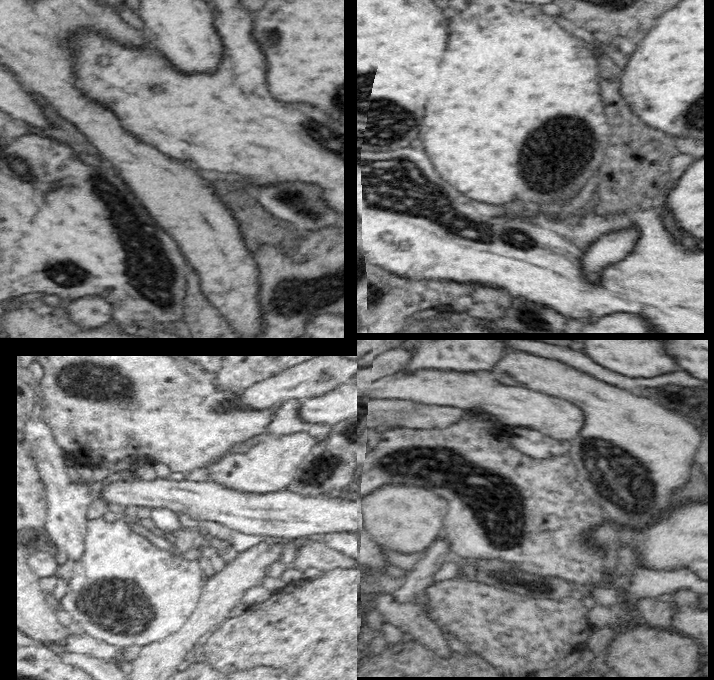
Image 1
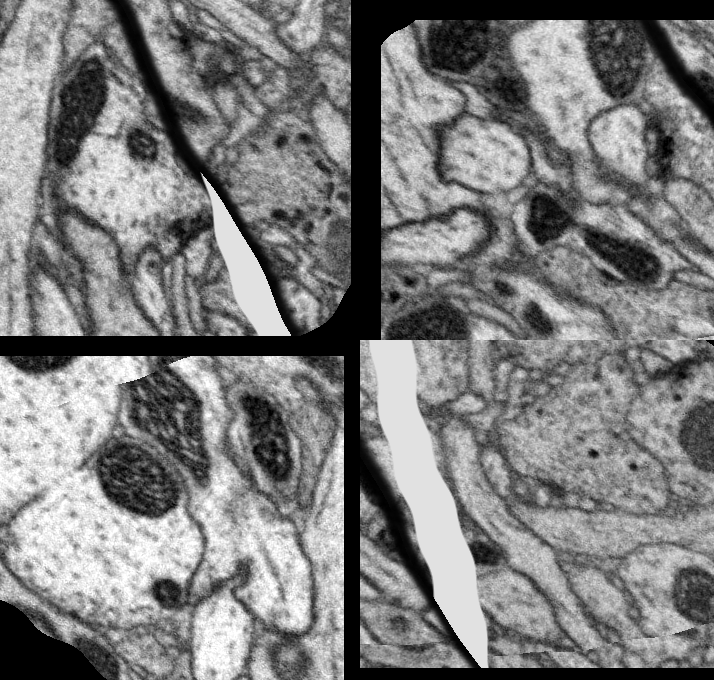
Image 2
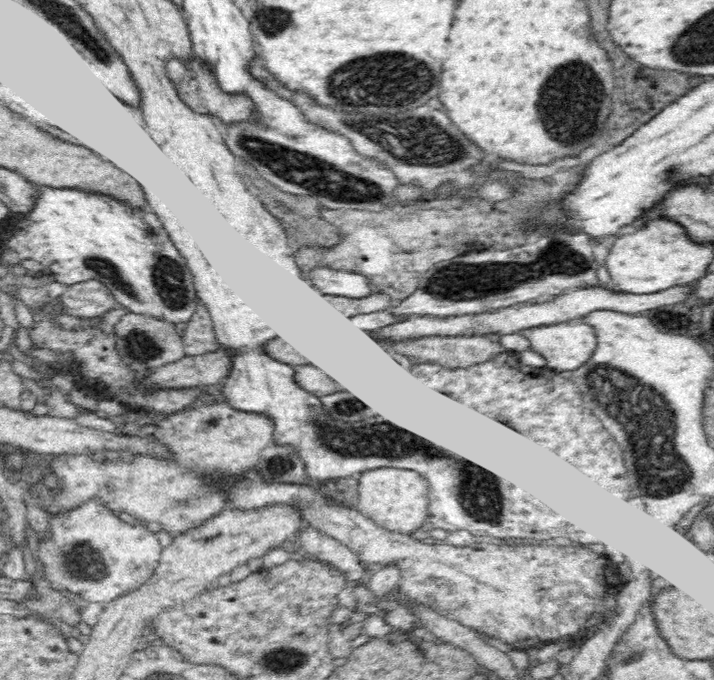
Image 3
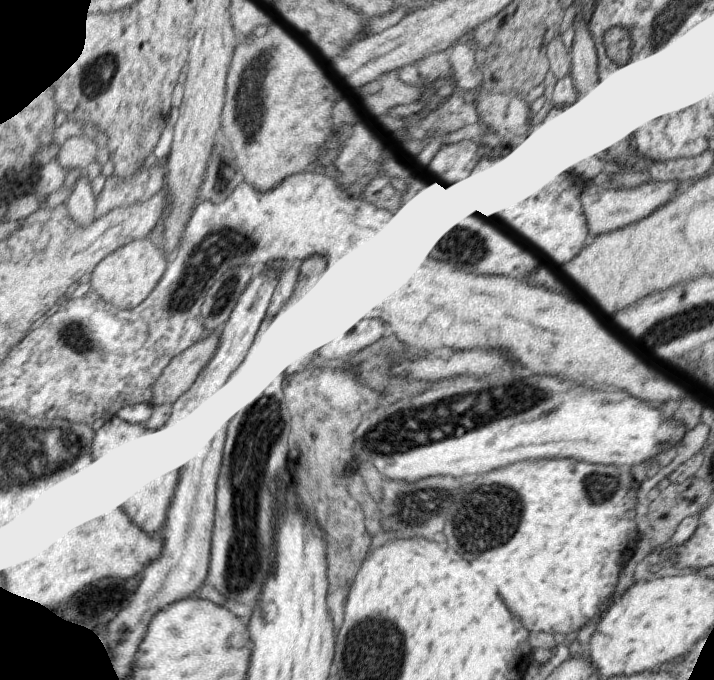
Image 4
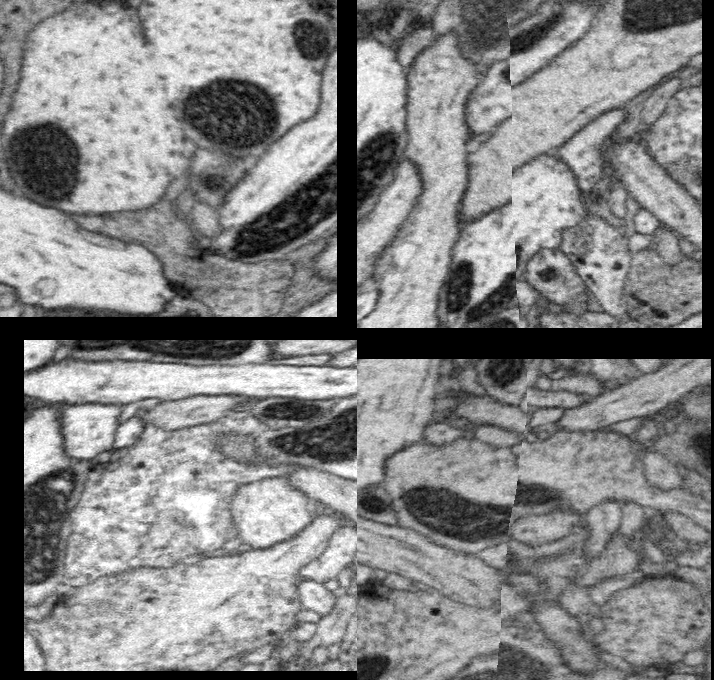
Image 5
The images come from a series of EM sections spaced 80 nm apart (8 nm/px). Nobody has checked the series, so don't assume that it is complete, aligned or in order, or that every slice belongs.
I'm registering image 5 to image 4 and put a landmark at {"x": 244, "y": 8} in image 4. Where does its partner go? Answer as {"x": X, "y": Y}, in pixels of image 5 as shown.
{"x": 522, "y": 536}

